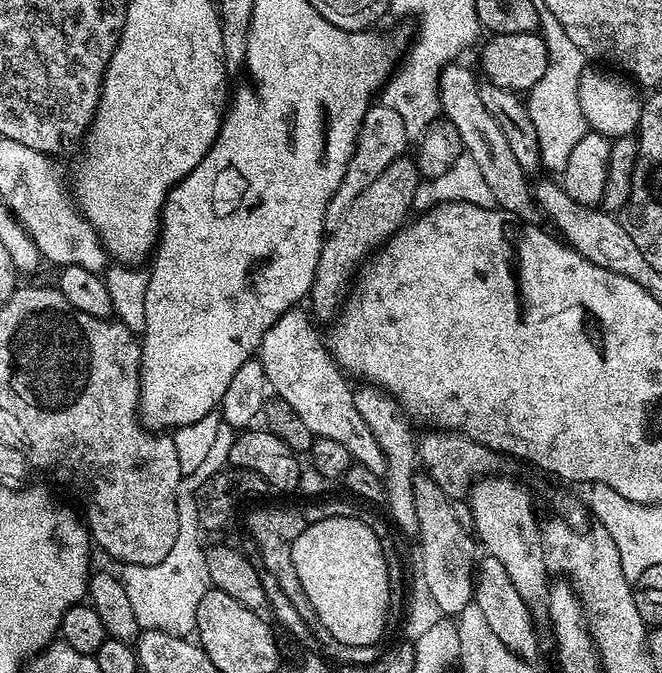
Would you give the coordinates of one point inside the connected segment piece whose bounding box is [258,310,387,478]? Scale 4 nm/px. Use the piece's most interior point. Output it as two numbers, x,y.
298,366

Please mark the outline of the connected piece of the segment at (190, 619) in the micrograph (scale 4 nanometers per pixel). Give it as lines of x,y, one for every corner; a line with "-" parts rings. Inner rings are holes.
221,422
215,441
203,463
195,468
194,473
181,475
176,491
178,538
174,538
174,547
171,548
170,554
166,554
166,558
162,558
162,562
154,566
125,564
119,573
120,581
126,586
134,618
138,618
141,629
153,628
162,630
167,636
185,638
191,637
196,631
198,602
202,602
202,594
206,594
212,587
210,570
206,570
206,548
205,545
200,545
202,529
198,518
196,489
202,486
202,482
206,482
206,478
214,478
229,467
230,446
234,446
237,435
237,429

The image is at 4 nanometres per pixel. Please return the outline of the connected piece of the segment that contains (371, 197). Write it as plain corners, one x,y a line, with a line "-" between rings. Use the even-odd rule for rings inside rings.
405,154
394,162
384,164
378,178
374,178
374,182
370,182
370,186
366,186
366,190
362,190
362,194
358,194
358,198
354,198
354,202
344,208
342,218
338,218
338,222
331,225
330,231
324,237
310,293
313,308
311,311
317,317
333,315
332,307
345,299
354,277
361,271
365,261
404,227
409,219
408,212
413,211
414,194
421,179
417,161
411,155

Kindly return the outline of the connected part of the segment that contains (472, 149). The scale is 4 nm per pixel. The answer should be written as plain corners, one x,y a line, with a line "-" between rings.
453,62
444,67
440,79
440,107
443,117
453,123
458,130
463,151
470,158
474,158
482,178
486,178
486,186
490,186
491,192
494,193
496,204
505,212
519,216
525,222
535,221
536,214
538,216
538,205
533,197
533,185
530,182
528,185
529,173
524,172
522,166
518,166
514,153
510,151
510,146
506,142
506,134
502,134
502,126
498,126
494,114
486,110
480,93
481,81
477,73
473,72
464,62

